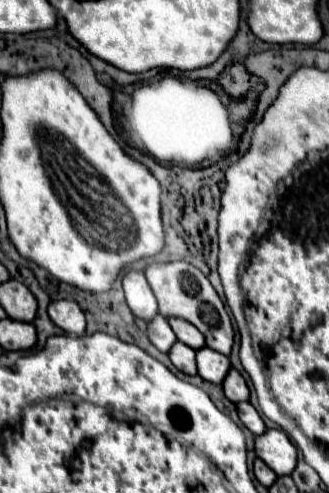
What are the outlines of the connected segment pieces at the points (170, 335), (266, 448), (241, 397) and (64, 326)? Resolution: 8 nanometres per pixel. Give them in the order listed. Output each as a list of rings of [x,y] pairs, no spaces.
[[[157,314],[151,322],[147,322],[147,336],[149,336],[151,344],[165,354],[177,342],[177,336],[175,336],[173,328],[169,326],[169,322],[161,314]]]
[[[267,430],[263,436],[257,436],[255,452],[277,476],[285,476],[295,470],[297,450],[283,430]]]
[[[231,368],[231,372],[227,374],[227,378],[223,382],[223,390],[225,390],[225,396],[235,404],[249,400],[249,386],[235,368]]]
[[[57,300],[49,304],[49,318],[67,334],[85,334],[85,314],[75,300]]]

